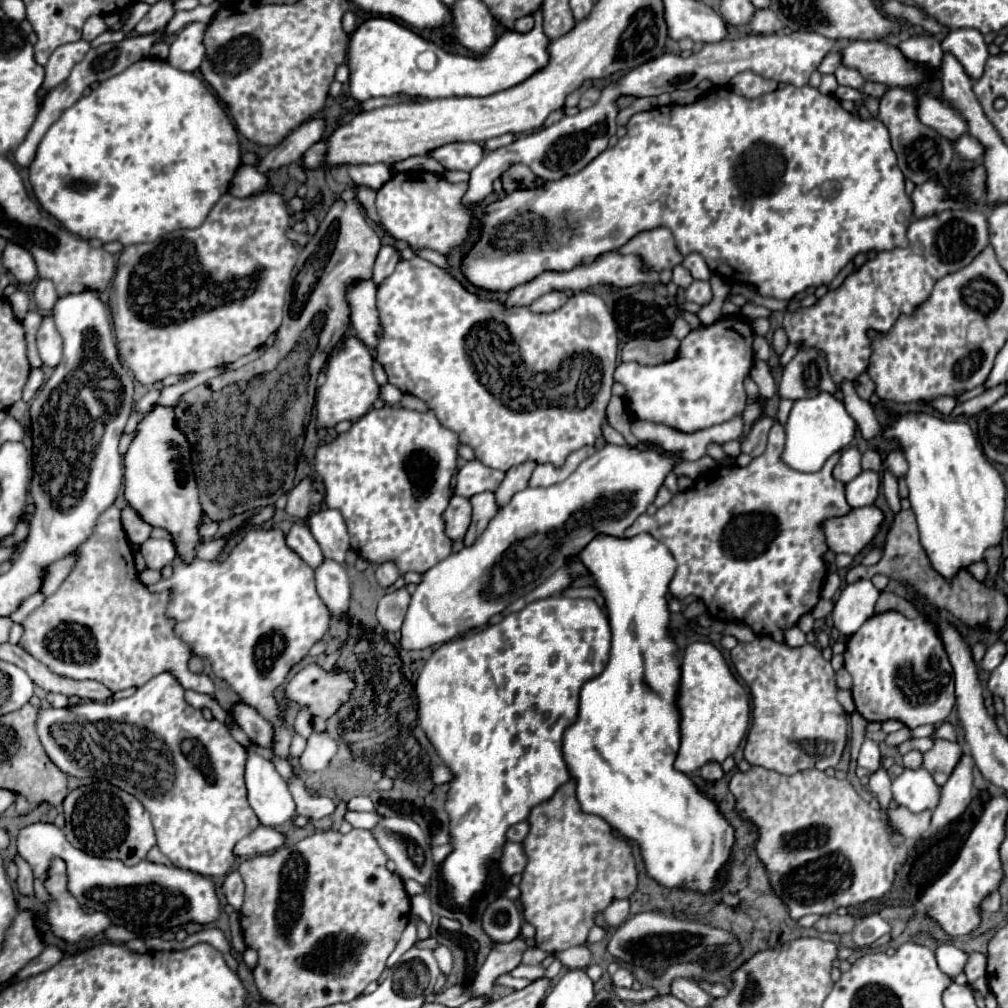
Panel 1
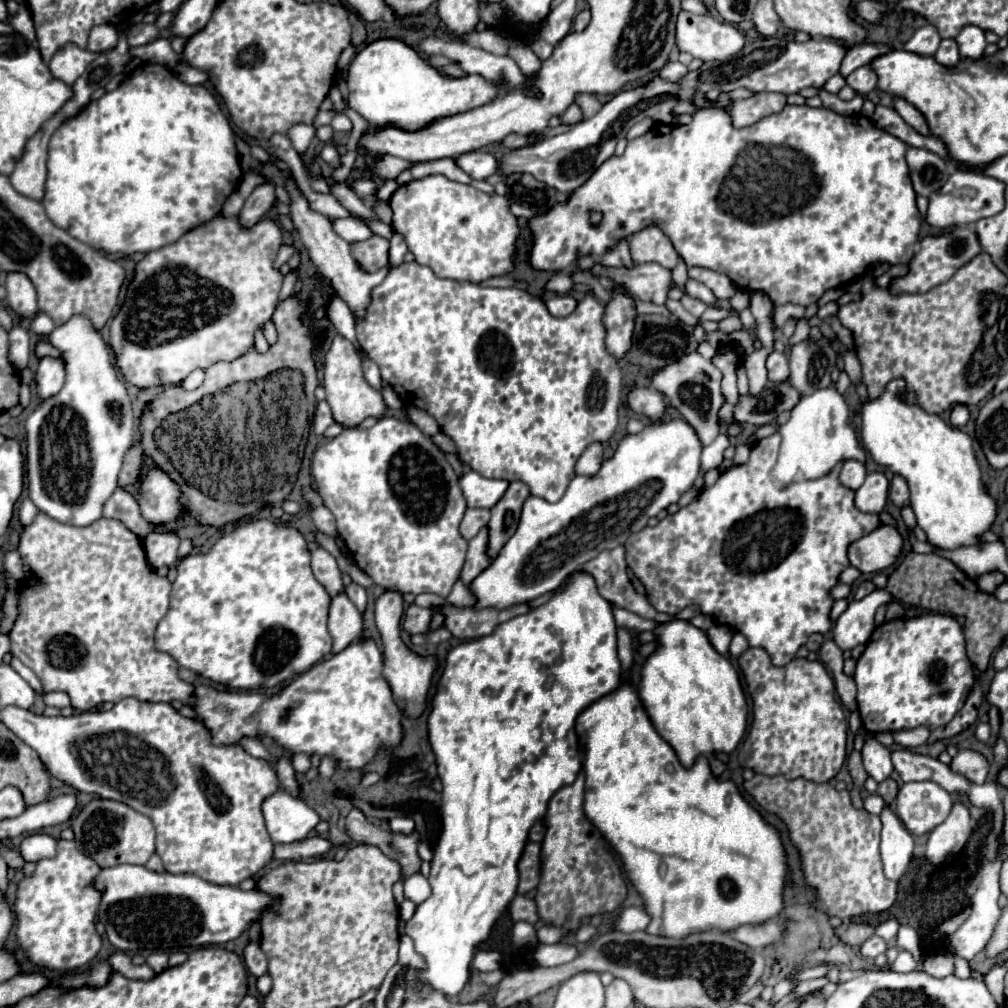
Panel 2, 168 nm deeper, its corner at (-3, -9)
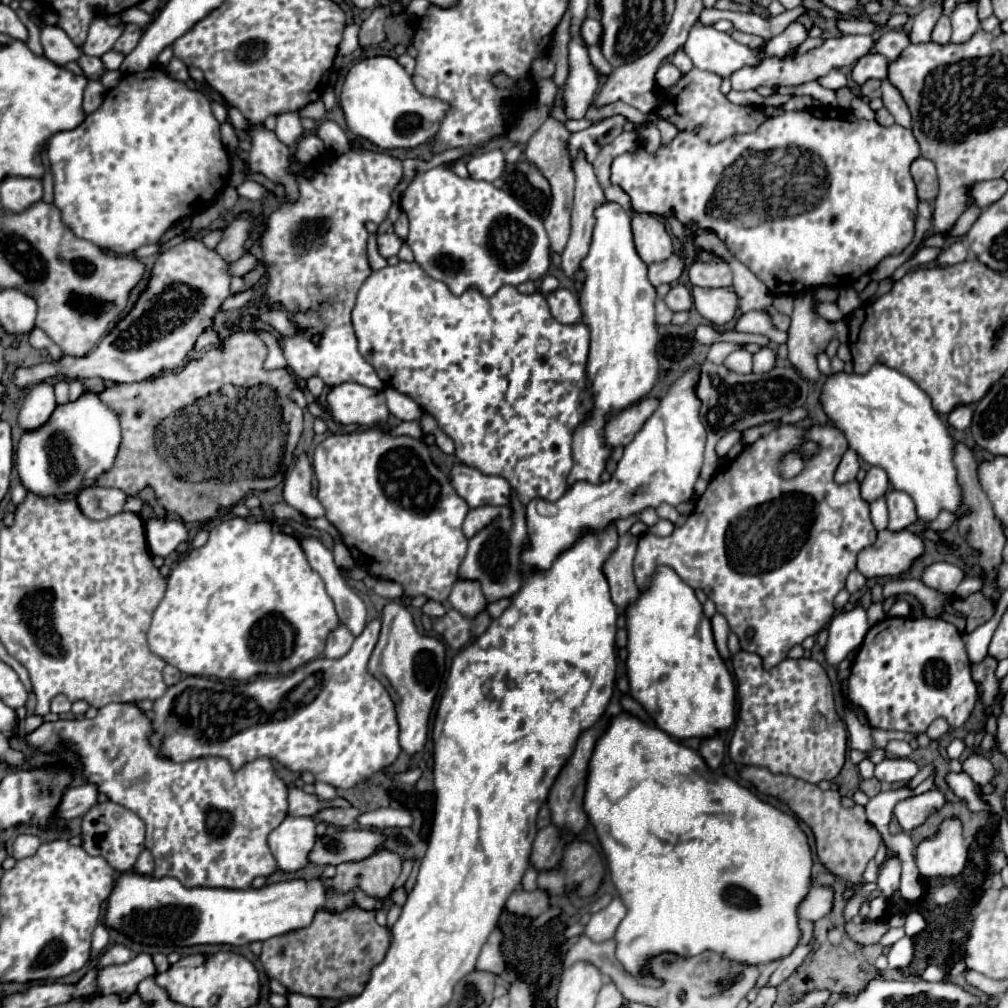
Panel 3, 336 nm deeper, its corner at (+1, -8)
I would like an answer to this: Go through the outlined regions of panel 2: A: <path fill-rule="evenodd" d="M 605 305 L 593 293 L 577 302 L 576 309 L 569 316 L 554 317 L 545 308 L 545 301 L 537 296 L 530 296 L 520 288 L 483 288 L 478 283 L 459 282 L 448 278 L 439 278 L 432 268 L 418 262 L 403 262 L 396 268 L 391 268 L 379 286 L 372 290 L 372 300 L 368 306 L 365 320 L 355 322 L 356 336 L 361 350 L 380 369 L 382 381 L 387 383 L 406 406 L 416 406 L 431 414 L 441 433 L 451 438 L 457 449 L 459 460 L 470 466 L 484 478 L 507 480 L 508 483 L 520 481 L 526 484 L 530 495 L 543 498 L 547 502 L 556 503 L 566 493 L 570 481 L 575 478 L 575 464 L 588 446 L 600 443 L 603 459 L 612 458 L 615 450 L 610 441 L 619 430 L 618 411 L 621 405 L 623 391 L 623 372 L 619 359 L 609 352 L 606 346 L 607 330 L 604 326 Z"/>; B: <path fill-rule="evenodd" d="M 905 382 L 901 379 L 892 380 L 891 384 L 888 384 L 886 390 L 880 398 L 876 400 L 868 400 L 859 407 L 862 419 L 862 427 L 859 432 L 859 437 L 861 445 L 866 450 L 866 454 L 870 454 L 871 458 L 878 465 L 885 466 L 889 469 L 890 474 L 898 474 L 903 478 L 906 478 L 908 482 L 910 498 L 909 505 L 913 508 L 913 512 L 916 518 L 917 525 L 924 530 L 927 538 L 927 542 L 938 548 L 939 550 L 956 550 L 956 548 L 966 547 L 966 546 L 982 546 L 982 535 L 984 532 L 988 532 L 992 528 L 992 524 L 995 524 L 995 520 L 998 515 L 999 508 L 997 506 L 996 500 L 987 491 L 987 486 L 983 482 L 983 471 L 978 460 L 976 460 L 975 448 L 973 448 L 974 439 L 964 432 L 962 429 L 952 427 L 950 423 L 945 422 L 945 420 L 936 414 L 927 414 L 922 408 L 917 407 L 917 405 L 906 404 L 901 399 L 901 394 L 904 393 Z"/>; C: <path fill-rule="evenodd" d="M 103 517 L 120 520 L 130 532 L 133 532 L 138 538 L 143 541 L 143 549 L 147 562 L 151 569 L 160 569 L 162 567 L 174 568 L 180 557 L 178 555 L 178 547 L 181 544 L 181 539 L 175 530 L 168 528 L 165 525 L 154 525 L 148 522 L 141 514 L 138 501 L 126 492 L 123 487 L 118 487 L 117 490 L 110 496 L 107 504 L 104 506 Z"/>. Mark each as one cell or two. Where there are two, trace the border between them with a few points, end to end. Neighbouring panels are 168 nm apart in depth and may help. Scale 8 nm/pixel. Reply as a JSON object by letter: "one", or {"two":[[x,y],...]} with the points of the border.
{"A":"one","B":"one","C":{"two":[[174,533],[157,533],[152,531],[142,540]]}}

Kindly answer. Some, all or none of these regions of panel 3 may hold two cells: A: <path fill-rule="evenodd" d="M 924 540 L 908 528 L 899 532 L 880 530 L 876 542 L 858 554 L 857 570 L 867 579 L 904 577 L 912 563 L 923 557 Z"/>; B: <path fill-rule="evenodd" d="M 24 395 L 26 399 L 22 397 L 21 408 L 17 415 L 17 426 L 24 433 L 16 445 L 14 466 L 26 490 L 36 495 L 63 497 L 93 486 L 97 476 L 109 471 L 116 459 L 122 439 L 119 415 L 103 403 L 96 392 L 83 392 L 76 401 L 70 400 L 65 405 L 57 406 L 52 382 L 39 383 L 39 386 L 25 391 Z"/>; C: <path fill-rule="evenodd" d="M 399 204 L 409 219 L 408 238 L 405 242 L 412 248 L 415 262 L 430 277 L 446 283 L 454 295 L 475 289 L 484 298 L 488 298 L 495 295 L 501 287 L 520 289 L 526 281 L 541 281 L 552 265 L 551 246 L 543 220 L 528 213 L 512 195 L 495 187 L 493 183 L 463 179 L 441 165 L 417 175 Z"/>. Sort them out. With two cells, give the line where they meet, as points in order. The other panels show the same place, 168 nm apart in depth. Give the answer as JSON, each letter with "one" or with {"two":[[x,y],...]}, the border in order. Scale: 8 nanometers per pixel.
{"A":"one","B":{"two":[[56,405],[49,418],[43,424],[34,430],[24,432]]},"C":"one"}

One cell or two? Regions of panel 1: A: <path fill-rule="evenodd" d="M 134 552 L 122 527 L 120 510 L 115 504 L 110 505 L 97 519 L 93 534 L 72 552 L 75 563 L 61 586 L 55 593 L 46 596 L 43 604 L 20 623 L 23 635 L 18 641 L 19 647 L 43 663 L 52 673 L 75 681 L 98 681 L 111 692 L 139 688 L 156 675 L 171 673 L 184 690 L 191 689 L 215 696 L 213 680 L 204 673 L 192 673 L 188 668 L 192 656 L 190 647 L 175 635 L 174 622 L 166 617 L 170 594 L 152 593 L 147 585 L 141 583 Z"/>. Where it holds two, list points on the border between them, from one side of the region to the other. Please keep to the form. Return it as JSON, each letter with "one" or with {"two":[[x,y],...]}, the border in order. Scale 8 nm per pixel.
{"A":"one"}

